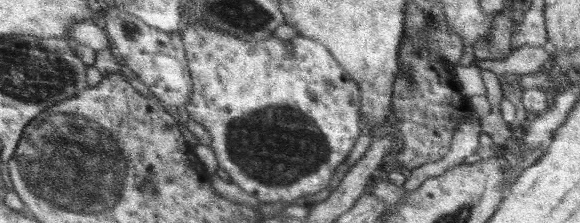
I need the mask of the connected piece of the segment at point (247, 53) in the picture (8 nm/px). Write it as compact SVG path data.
M196 20L195 23L184 27L182 40L185 42L186 56L189 59L189 67L193 76L193 91L190 101L186 104L186 110L191 120L199 122L201 126L207 129L211 135L212 141L210 147L215 153L218 168L222 168L229 174L231 180L240 186L245 192L253 194L263 202L292 200L309 193L317 193L323 188L327 188L331 176L335 174L335 168L343 164L349 150L353 148L357 136L359 136L359 113L361 110L361 89L355 80L350 79L349 73L342 68L342 65L335 60L334 55L329 51L326 45L319 44L317 41L311 41L306 37L297 37L288 40L293 44L293 53L285 49L283 38L281 40L271 36L261 42L251 42L235 37L231 33L223 33L223 30L217 30L213 25L202 24Z

